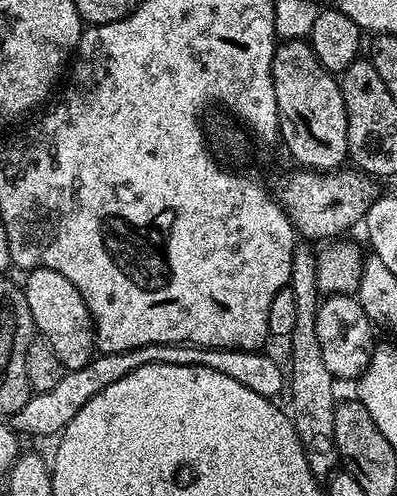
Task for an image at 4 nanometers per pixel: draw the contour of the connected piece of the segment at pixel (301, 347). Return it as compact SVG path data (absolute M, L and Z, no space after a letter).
M298 245L295 249L291 265L289 288L296 297L296 327L293 328L289 345L291 345L291 372L289 368L289 390L291 386L291 419L295 431L303 439L303 450L307 453L309 468L334 471L339 465L339 451L335 446L333 424L335 423L335 379L325 365L319 340L318 315L321 308L319 298L321 292L316 280L318 261L316 255L305 246Z

